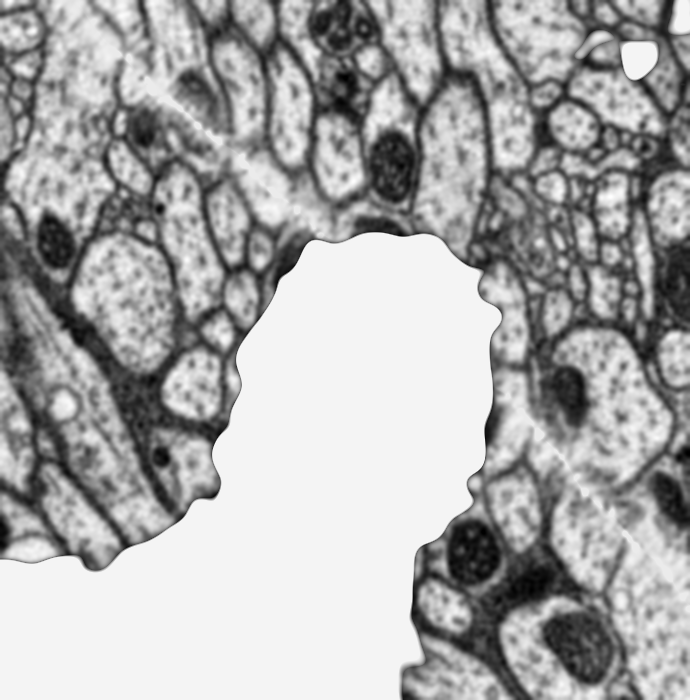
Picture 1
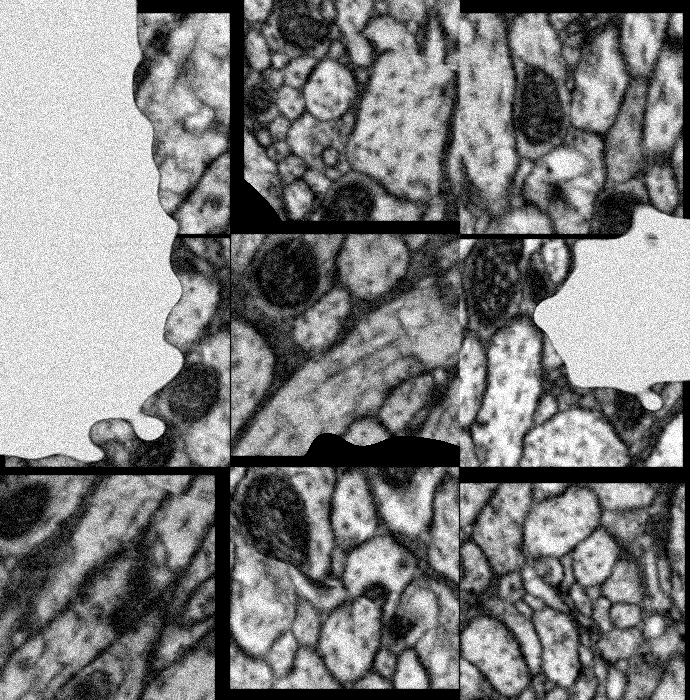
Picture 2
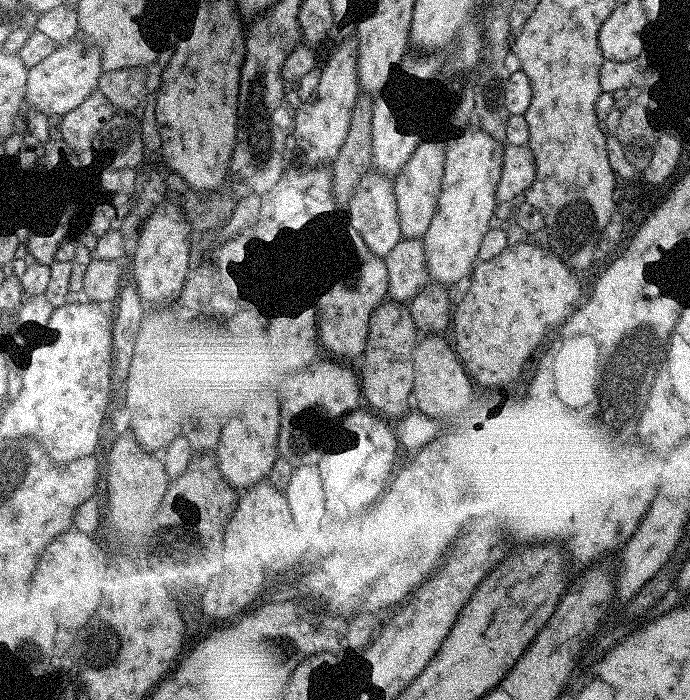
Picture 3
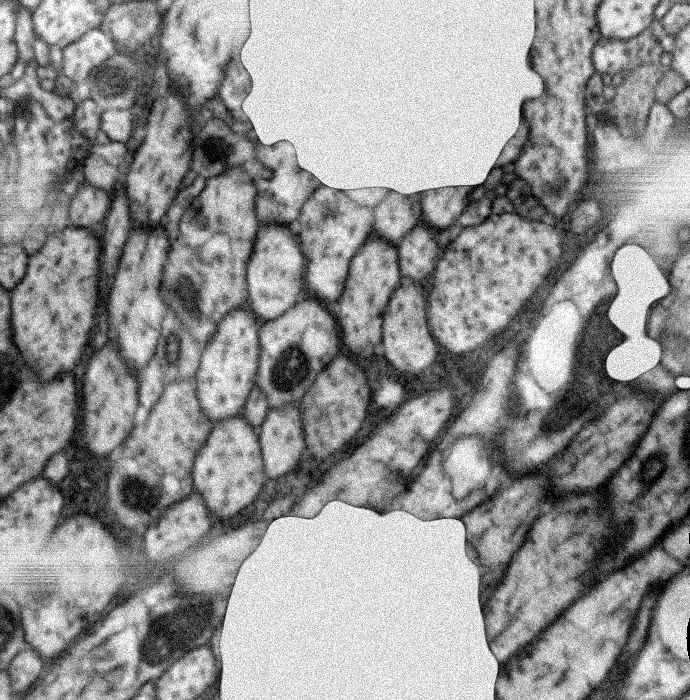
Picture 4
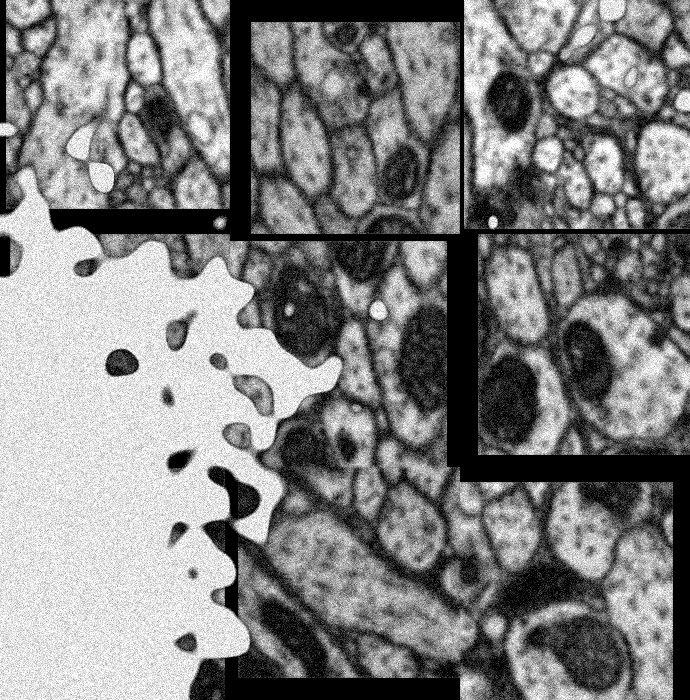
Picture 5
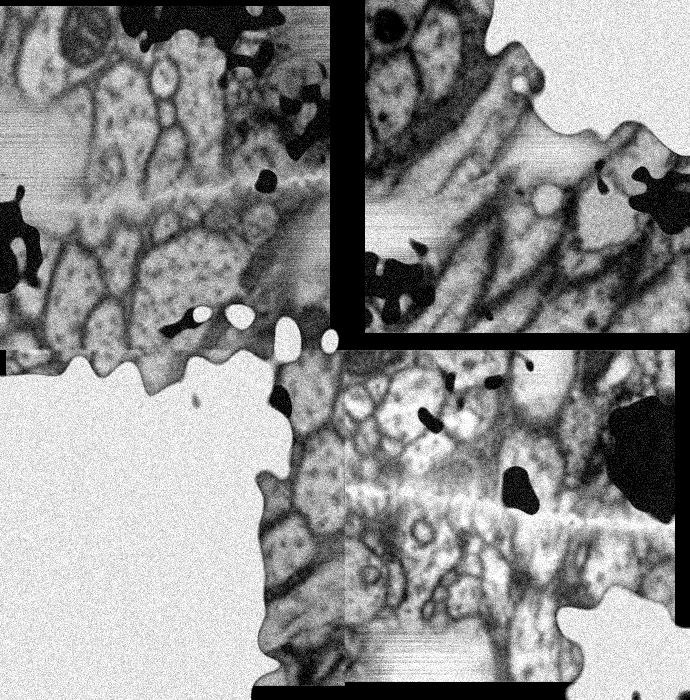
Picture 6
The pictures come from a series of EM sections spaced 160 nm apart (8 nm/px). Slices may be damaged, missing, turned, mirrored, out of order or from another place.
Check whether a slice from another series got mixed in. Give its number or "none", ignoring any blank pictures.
none

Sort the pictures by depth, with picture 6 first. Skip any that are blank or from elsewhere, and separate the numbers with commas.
6, 4, 3, 2, 1, 5

